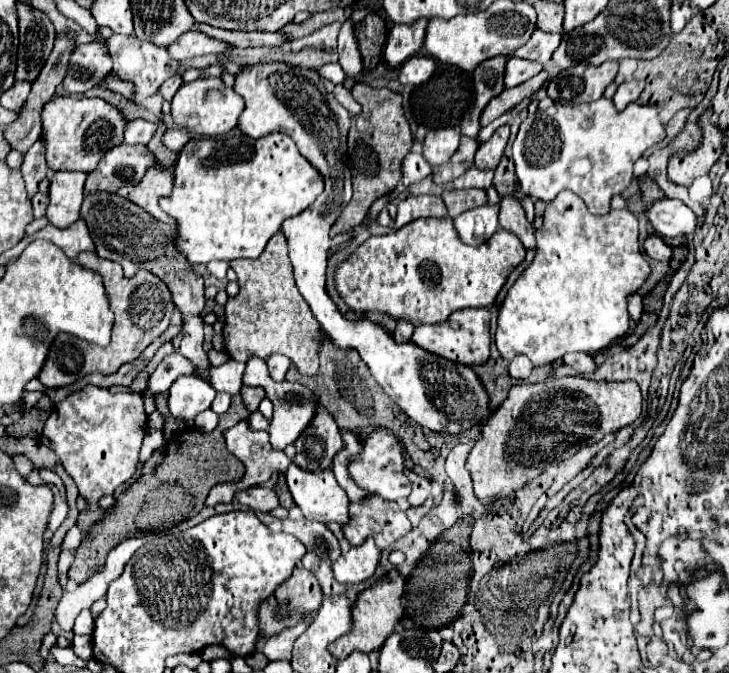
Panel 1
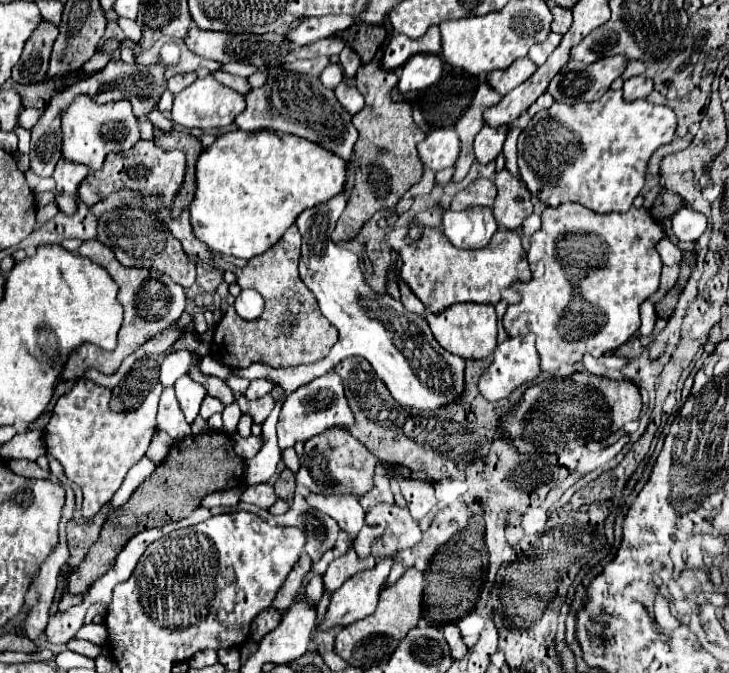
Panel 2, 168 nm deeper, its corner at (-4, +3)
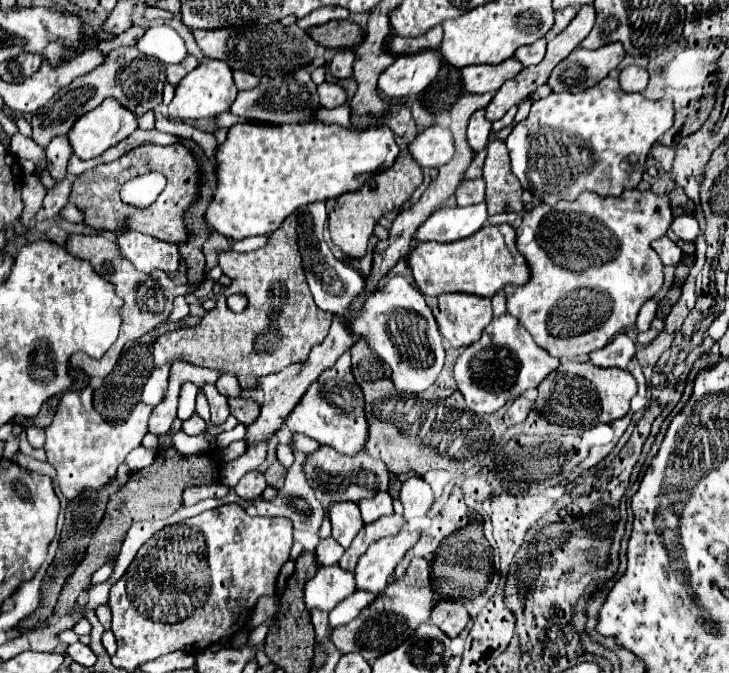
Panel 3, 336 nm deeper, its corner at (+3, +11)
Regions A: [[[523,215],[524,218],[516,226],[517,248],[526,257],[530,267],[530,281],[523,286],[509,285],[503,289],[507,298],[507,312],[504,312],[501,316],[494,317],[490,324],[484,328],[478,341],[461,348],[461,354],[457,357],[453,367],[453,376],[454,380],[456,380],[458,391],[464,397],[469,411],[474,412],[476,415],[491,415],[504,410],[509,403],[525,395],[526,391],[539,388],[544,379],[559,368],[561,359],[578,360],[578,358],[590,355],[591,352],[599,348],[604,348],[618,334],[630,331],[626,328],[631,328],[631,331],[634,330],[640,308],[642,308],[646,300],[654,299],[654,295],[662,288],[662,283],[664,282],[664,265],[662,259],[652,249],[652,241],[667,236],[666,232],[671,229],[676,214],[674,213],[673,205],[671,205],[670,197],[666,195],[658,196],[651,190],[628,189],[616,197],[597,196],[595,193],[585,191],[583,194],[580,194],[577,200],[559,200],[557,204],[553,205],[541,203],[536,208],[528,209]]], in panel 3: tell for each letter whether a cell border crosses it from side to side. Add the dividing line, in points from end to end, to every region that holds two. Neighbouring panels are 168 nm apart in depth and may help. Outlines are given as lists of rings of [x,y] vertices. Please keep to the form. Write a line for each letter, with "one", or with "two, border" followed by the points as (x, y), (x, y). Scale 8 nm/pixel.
A: two, border (507, 312), (521, 323), (537, 343), (559, 360)

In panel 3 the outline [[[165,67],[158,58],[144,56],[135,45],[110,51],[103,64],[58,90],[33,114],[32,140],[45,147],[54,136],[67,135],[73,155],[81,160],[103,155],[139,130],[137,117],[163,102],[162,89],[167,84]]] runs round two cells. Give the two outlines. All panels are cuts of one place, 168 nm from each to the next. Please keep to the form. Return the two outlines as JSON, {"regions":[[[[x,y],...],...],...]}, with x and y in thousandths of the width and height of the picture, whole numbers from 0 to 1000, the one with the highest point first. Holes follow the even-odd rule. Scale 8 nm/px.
{"regions":[[[[166,68],[151,76],[141,95],[102,117],[96,126],[80,134],[62,158],[45,169],[43,183],[44,208],[53,217],[66,217],[74,202],[92,201],[95,192],[118,171],[137,158],[143,147],[156,147],[176,160],[187,174],[211,163],[224,152],[222,132],[229,125],[226,97],[210,83],[198,83],[191,70]]],[[[143,147],[137,158],[110,174],[99,192],[95,192],[92,205],[100,230],[111,238],[123,238],[141,230],[141,226],[160,217],[165,210],[176,207],[187,193],[191,193],[191,184],[182,166],[156,147]]]]}

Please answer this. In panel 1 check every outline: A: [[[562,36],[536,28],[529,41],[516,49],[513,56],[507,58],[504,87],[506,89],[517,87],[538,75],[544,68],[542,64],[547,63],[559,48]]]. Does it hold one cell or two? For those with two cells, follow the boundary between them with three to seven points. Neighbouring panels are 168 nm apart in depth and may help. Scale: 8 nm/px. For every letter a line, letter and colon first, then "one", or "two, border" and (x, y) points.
A: two, border (513, 56), (536, 60), (542, 63)

